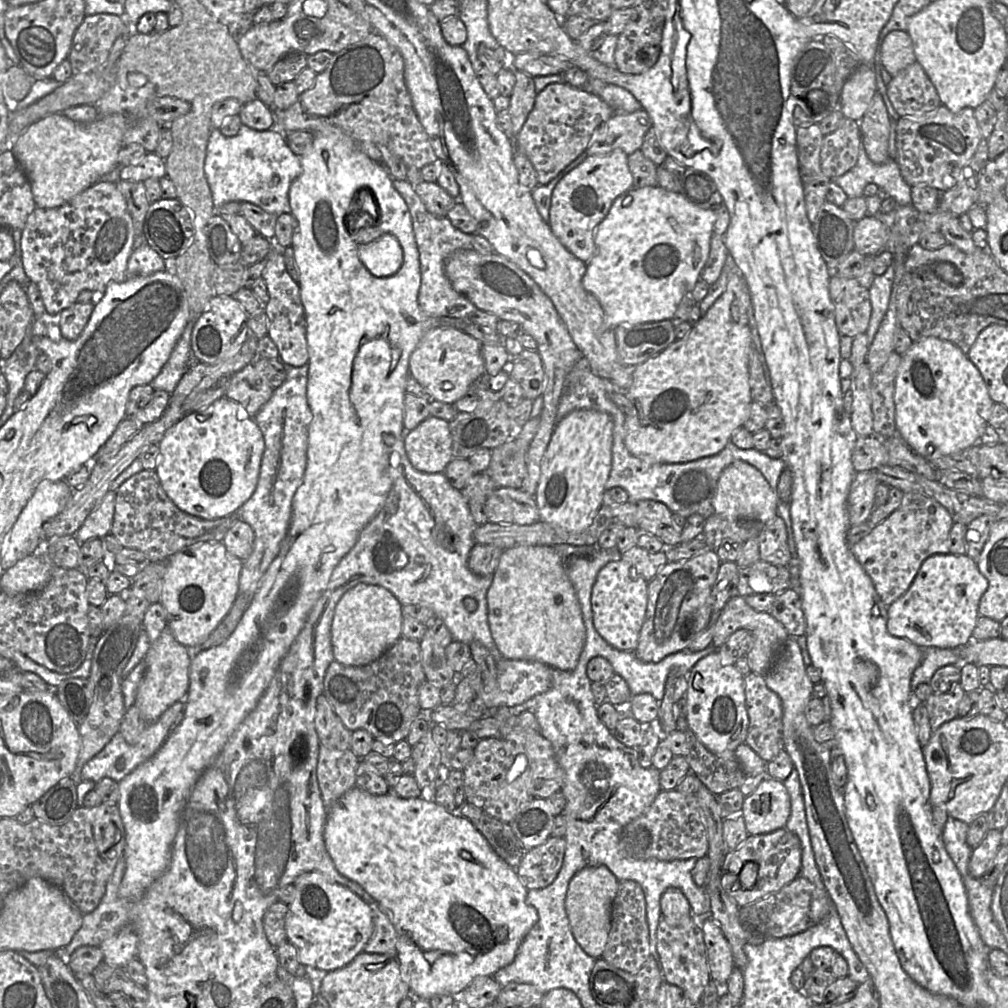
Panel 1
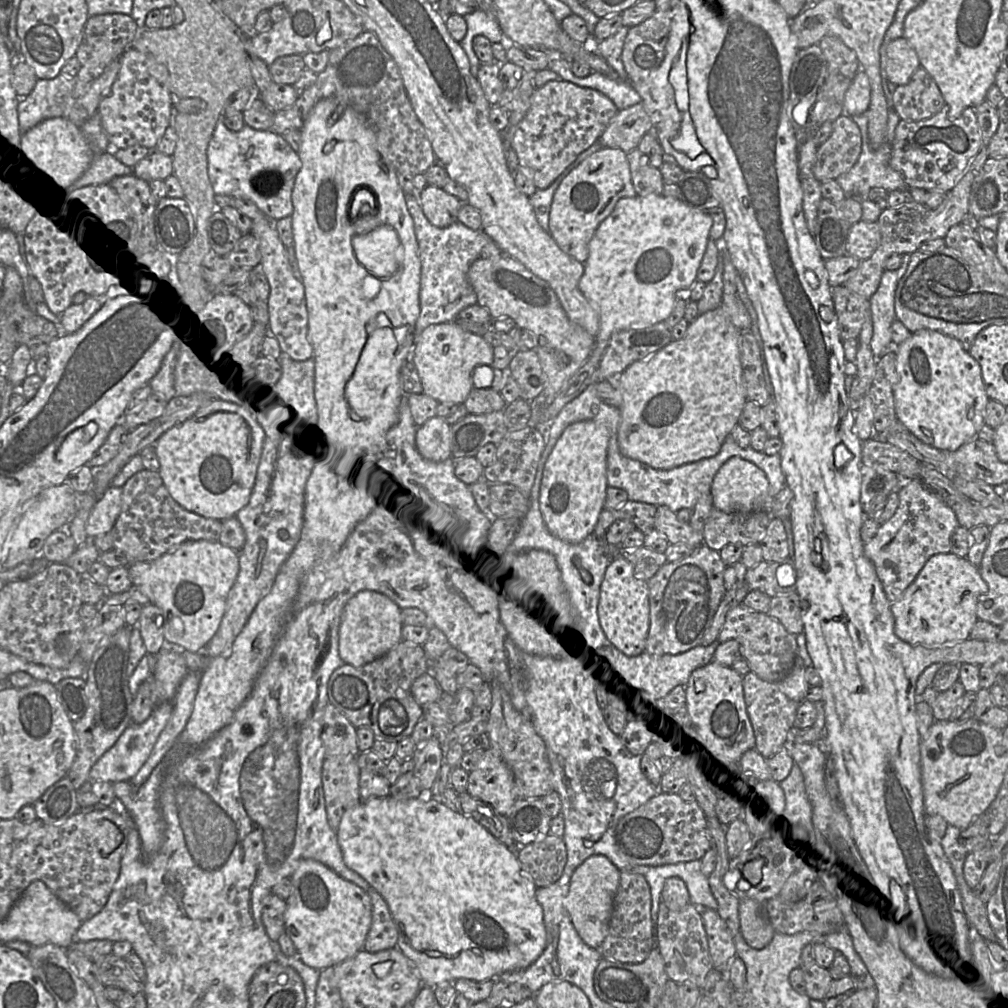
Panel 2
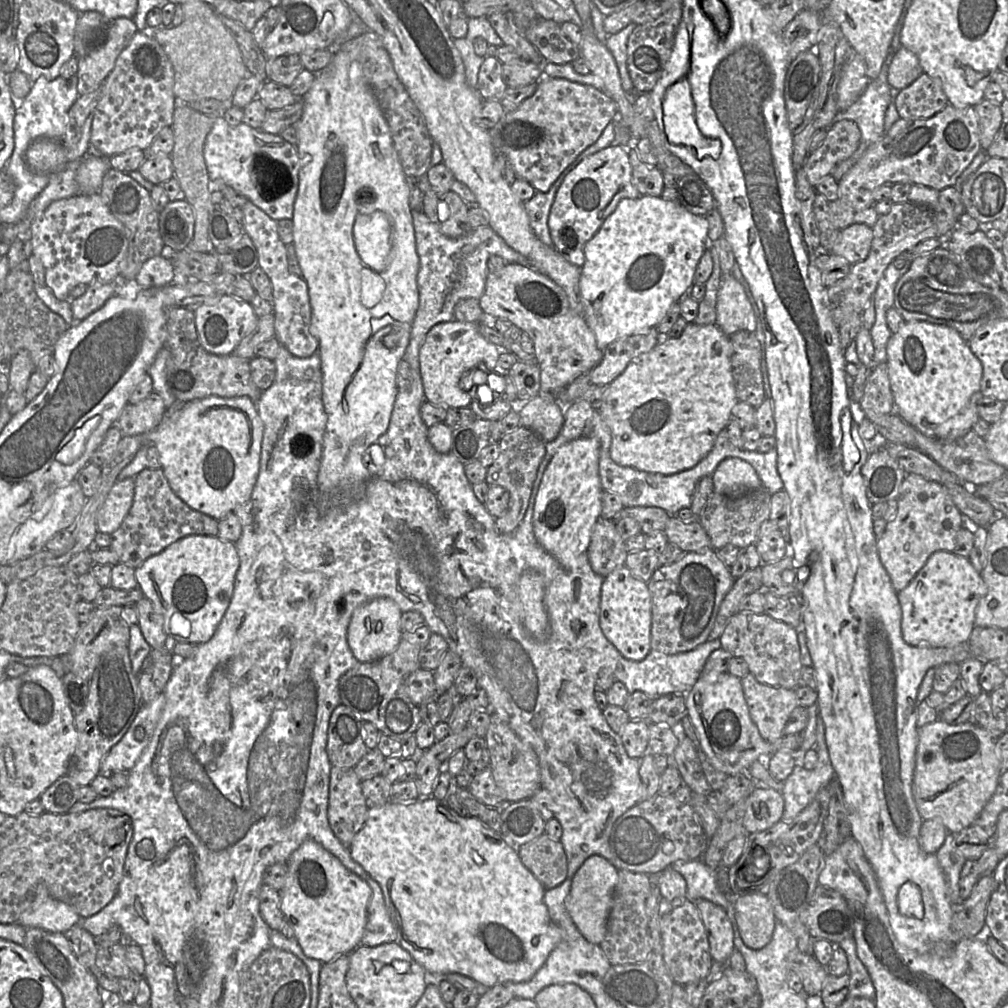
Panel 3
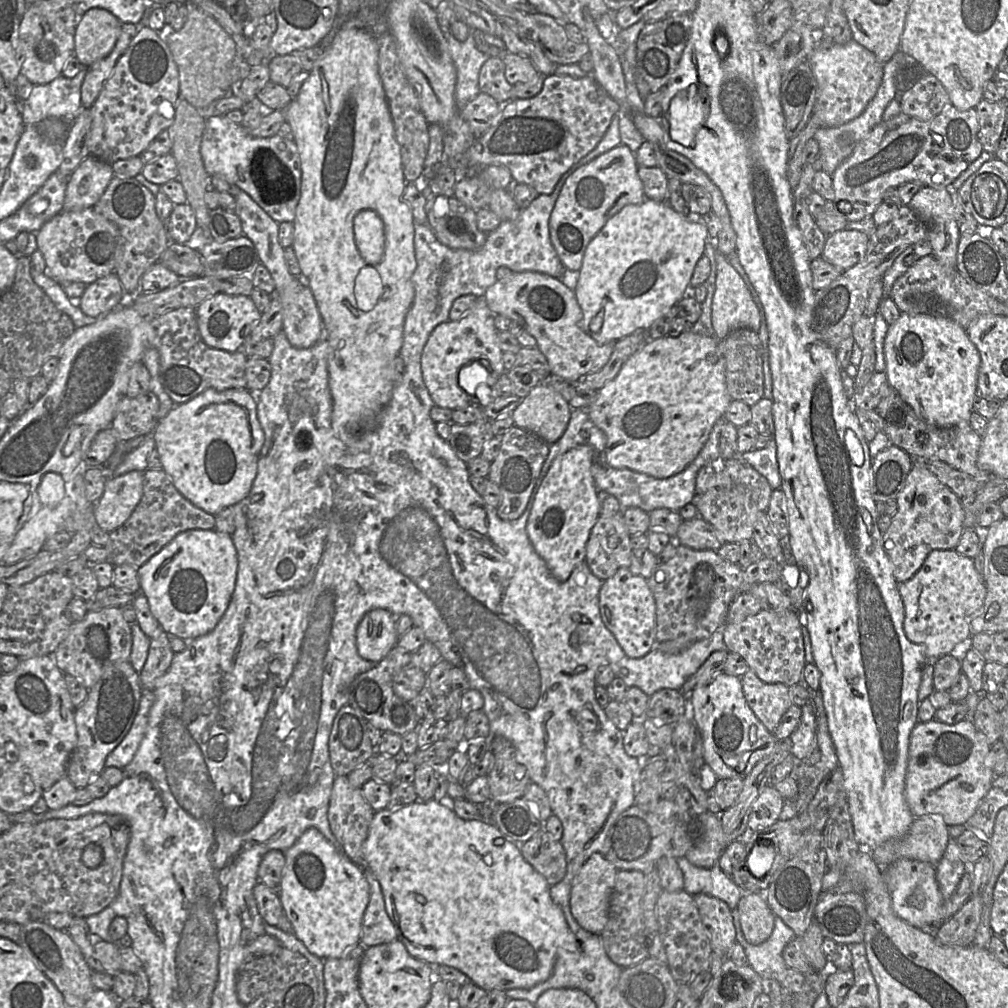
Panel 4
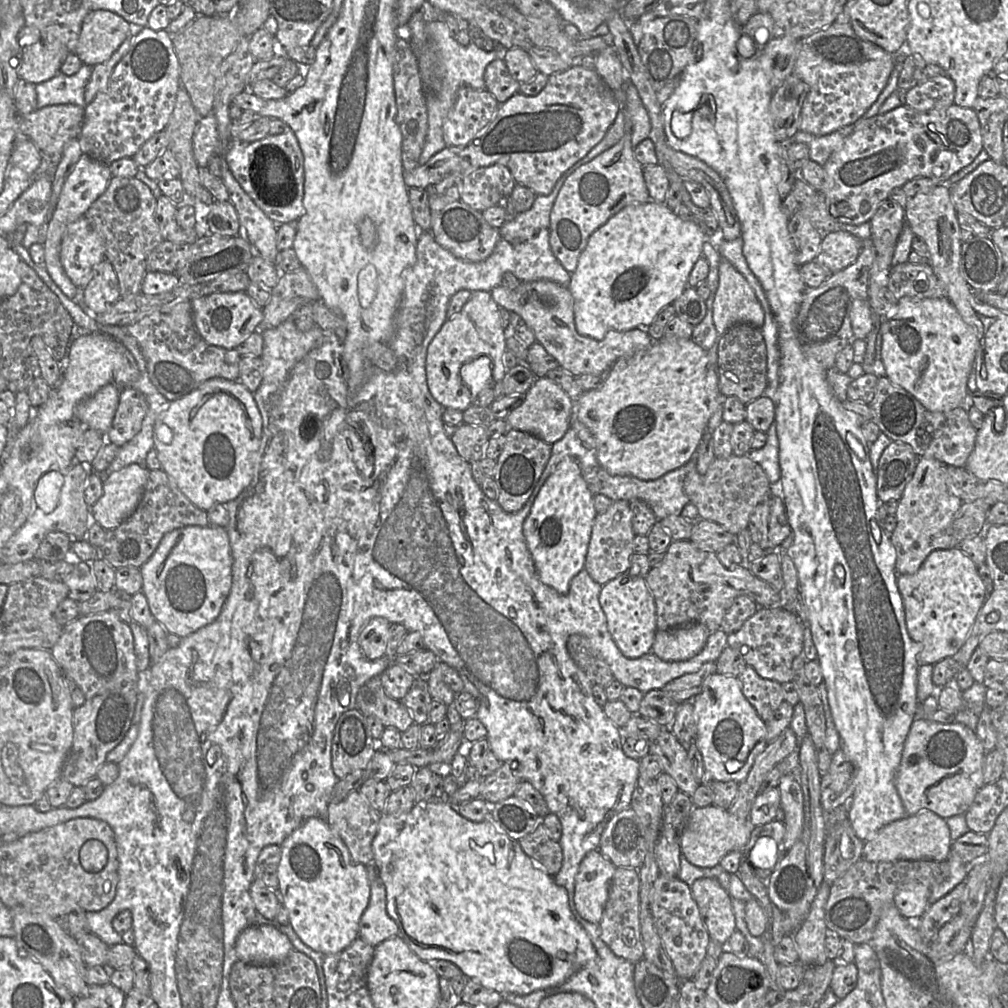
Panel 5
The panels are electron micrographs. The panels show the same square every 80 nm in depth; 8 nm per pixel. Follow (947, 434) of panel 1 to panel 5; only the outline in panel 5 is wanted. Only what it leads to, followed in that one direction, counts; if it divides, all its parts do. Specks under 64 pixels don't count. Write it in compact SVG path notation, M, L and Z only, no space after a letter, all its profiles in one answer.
M903 297L885 316L881 324L882 361L886 378L911 395L931 412L947 412L961 407L968 395L968 378L975 369L977 336L973 328L965 323L947 297L912 299Z

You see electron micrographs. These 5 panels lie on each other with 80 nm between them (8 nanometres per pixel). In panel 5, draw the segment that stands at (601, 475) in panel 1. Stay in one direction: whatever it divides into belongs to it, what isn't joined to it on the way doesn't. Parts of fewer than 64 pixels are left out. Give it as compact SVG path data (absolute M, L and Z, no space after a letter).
M567 456L541 487L523 524L524 537L539 579L543 584L563 595L568 593L572 578L585 566L592 526L597 515L593 496L581 474L577 459Z

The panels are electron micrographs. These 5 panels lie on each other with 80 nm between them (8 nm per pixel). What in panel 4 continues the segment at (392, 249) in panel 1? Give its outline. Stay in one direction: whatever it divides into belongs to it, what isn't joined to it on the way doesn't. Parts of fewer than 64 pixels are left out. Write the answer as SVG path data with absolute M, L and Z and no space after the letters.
M362 210L354 217L354 236L364 261L377 265L384 256L385 229L381 217L374 210Z

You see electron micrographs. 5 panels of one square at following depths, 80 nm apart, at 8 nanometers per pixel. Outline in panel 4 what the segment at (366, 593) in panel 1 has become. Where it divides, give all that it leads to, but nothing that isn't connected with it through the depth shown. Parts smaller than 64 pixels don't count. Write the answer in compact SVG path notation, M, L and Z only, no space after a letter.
M387 609L366 612L356 628L358 654L373 663L381 661L396 645L396 616Z

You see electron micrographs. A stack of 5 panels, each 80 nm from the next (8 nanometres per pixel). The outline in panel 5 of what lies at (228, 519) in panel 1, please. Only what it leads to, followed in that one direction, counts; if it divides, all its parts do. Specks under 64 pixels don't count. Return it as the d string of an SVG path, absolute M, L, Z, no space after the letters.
M163 469L150 470L138 506L117 528L106 531L99 555L115 569L125 566L140 568L153 555L167 533L190 525L210 525L207 511L195 506Z

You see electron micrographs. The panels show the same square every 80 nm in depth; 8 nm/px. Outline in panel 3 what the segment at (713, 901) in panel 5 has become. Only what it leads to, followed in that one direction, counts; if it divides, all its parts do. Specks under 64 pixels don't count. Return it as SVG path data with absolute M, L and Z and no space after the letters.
M706 899L694 903L707 931L713 961L726 965L735 949L733 926L726 909Z

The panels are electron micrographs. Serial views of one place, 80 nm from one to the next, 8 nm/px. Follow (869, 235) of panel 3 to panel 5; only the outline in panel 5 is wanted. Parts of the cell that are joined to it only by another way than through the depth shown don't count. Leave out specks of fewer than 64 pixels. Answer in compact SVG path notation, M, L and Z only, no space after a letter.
M838 229L823 233L820 252L815 261L833 274L855 262L862 247L863 241L847 231Z

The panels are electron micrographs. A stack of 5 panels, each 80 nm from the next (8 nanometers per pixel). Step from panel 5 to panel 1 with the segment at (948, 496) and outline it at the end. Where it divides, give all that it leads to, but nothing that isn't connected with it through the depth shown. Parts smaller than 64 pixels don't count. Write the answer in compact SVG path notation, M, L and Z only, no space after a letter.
M916 492L904 493L902 503L883 522L872 528L860 541L851 546L851 551L865 572L873 581L874 587L886 606L890 606L907 592L922 563L934 554L949 554L949 534L954 521L947 509L936 500Z

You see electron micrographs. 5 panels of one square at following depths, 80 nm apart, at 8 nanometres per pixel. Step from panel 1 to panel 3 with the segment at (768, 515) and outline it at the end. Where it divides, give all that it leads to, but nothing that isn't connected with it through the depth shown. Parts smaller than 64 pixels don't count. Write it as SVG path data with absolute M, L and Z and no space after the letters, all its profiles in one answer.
M728 457L721 461L712 475L712 480L715 493L731 497L763 487L752 465L738 457Z

